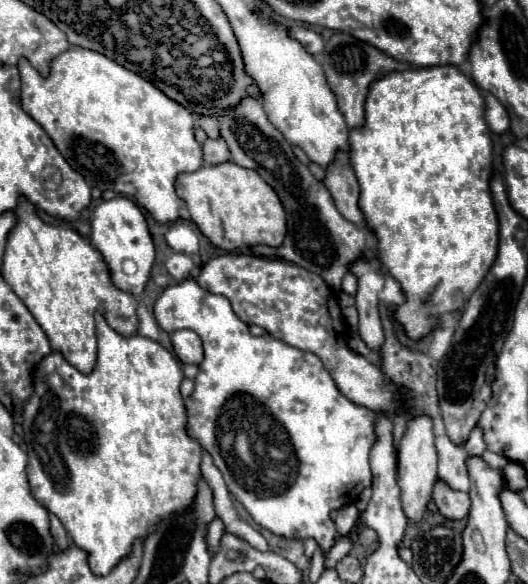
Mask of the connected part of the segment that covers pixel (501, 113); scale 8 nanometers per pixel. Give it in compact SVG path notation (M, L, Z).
M485 94L485 120L487 120L489 128L497 134L501 134L509 128L509 114L493 94Z

